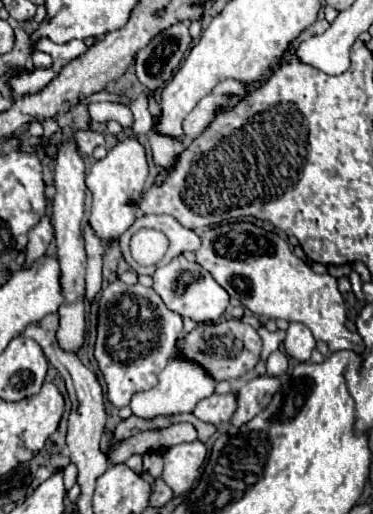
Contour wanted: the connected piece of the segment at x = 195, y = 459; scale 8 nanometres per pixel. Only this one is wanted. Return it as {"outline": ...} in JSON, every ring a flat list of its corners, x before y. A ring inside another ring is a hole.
{"outline":[[199,440,189,444,177,444,163,452,165,470,161,478,175,496,183,496,192,489,199,476,199,468,205,462,205,456,207,448]]}

